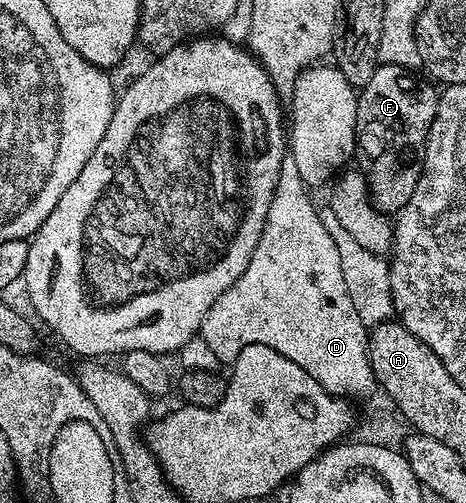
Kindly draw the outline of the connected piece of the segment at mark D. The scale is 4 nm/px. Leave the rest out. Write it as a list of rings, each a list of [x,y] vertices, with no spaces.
[[[290,155],[285,156],[282,167],[278,171],[278,183],[274,187],[274,195],[270,199],[270,211],[266,215],[266,223],[262,227],[258,247],[254,247],[254,255],[250,259],[246,271],[242,271],[242,275],[238,275],[234,284],[226,291],[222,291],[222,295],[218,295],[218,299],[214,299],[214,307],[210,307],[210,311],[206,311],[206,319],[202,319],[200,324],[199,336],[204,337],[206,344],[222,363],[235,361],[242,347],[265,345],[282,355],[286,355],[286,359],[298,363],[298,367],[302,367],[302,371],[306,371],[306,375],[313,377],[332,396],[345,399],[353,399],[352,397],[364,399],[377,388],[376,376],[368,358],[369,330],[366,327],[393,320],[396,311],[392,298],[392,288],[390,287],[390,275],[388,274],[389,262],[381,254],[366,251],[366,247],[362,247],[362,243],[358,243],[358,239],[354,239],[354,235],[350,235],[350,231],[346,231],[346,227],[342,227],[341,221],[335,217],[332,208],[324,207],[324,210],[319,213],[312,206],[312,197],[308,193],[311,193],[309,186],[304,184],[302,175],[298,175],[298,166],[294,164],[294,159]]]

